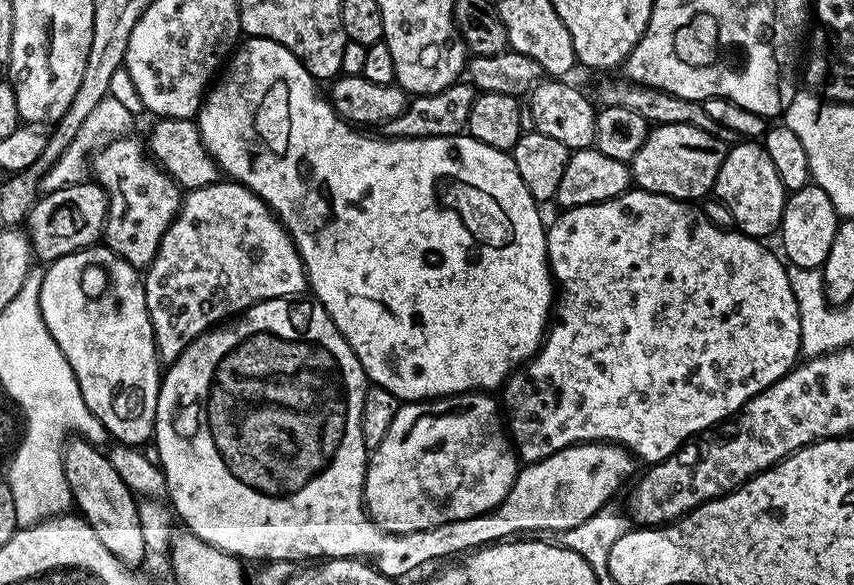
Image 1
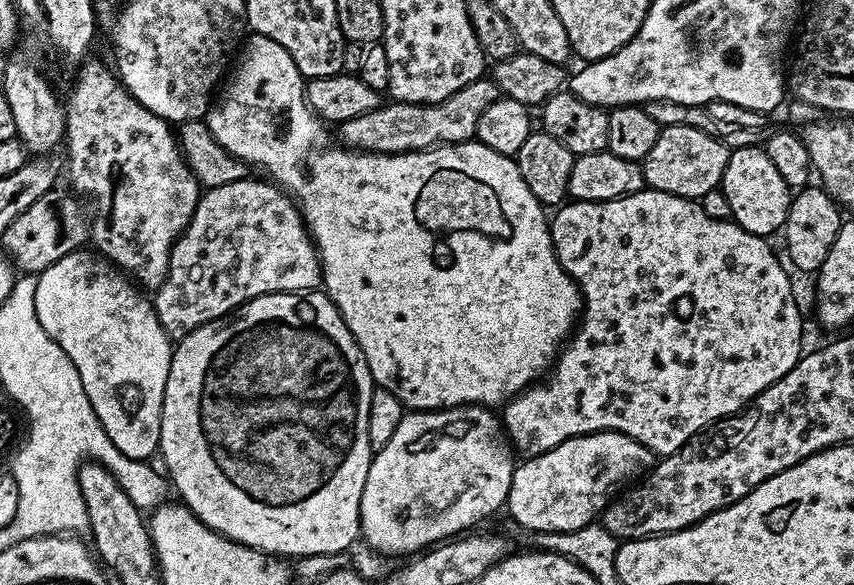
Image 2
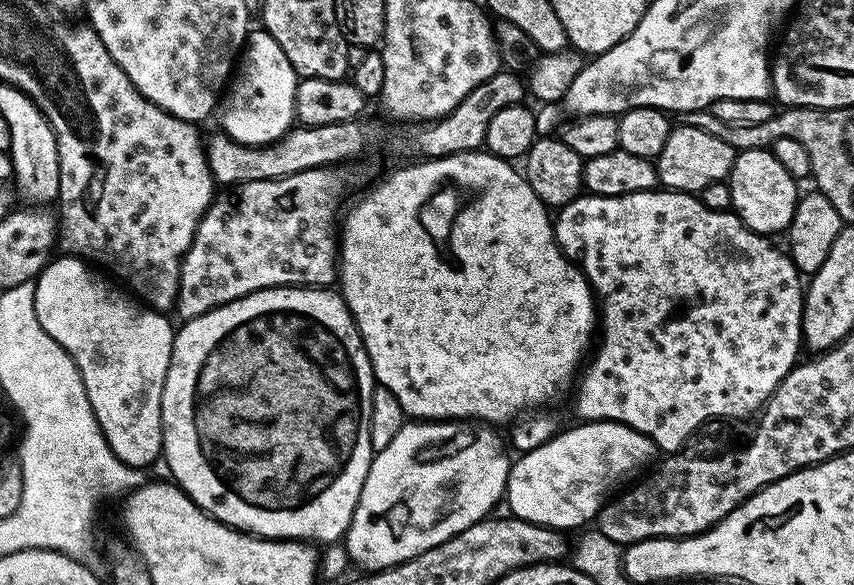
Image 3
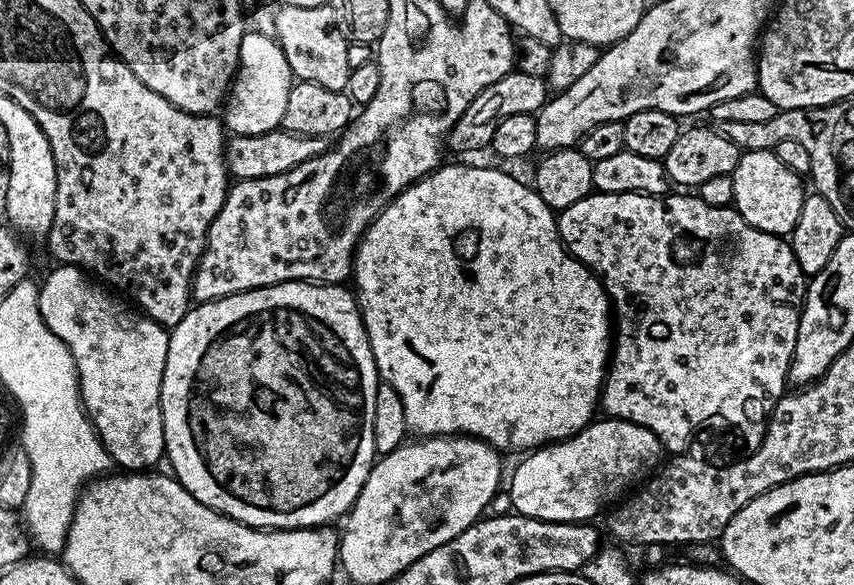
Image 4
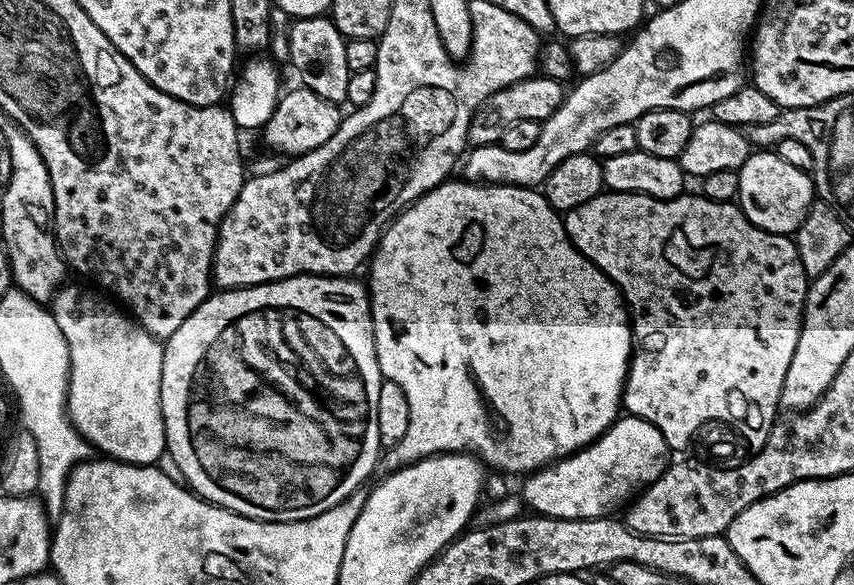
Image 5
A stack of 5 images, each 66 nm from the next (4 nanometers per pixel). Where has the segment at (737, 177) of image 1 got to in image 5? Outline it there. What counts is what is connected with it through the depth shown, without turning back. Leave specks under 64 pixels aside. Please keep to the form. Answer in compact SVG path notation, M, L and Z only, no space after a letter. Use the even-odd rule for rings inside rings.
M775 150L753 151L738 171L740 173L738 206L743 210L744 217L754 226L767 232L777 232L779 236L795 233L814 202L811 175L798 170L798 166L790 166L790 162L782 162L782 158Z

